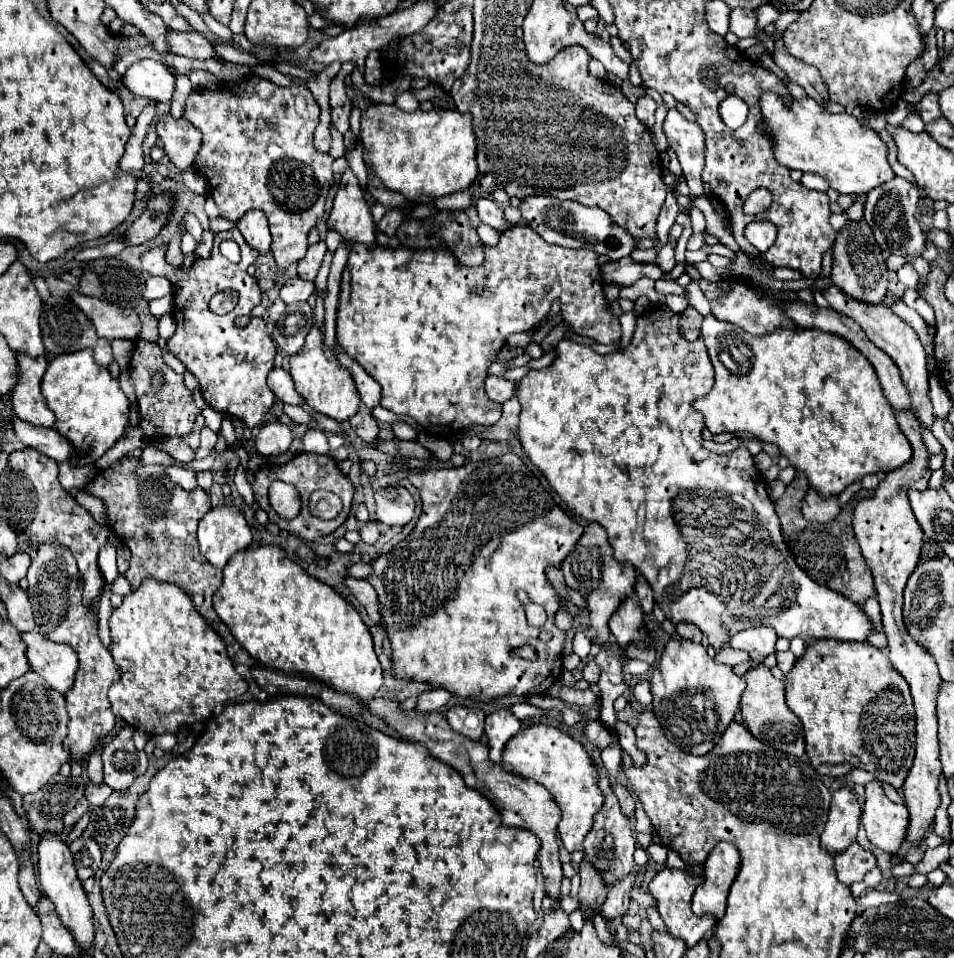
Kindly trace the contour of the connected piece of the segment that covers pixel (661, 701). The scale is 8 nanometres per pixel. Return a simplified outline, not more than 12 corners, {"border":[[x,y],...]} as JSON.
{"border":[[701,644],[665,646],[653,712],[671,744],[707,754],[745,682]]}

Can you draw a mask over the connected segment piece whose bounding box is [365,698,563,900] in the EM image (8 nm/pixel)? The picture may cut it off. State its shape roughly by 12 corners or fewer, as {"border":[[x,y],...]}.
{"border":[[365,702],[401,738],[427,746],[501,814],[541,840],[545,894],[559,900],[561,810],[537,782],[441,714]]}

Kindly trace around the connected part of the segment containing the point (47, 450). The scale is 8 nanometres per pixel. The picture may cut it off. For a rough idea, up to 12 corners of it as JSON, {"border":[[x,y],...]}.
{"border":[[13,412],[15,436],[57,462],[75,448],[57,430],[31,426]]}

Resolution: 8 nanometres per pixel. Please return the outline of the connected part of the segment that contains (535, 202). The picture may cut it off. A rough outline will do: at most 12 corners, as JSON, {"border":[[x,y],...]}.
{"border":[[551,196],[521,200],[549,244],[619,260],[635,238],[599,208]]}

